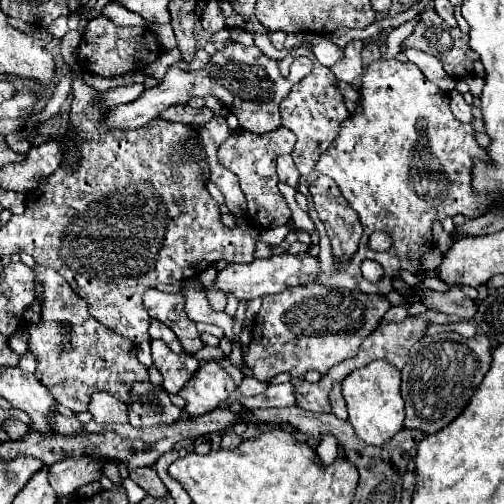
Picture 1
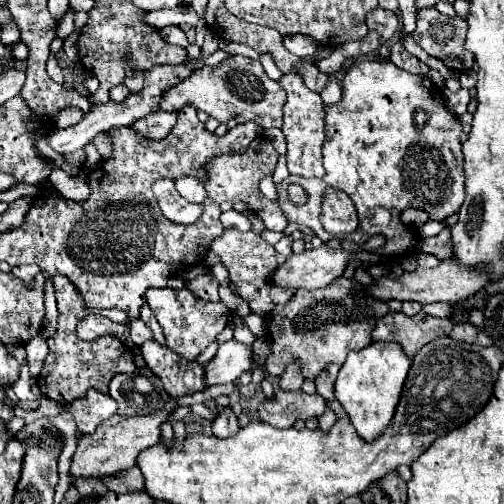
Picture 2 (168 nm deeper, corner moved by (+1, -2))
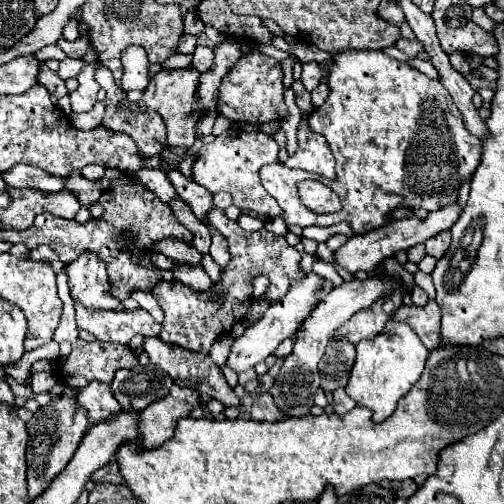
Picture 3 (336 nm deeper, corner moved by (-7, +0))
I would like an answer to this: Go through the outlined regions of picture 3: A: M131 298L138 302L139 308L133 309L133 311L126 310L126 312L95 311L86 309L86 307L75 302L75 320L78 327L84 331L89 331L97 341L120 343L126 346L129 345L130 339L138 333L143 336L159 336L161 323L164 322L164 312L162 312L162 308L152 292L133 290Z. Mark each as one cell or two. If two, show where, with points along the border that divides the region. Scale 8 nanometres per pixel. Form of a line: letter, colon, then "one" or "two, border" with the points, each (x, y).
A: two, border (139, 308), (143, 308), (160, 324)

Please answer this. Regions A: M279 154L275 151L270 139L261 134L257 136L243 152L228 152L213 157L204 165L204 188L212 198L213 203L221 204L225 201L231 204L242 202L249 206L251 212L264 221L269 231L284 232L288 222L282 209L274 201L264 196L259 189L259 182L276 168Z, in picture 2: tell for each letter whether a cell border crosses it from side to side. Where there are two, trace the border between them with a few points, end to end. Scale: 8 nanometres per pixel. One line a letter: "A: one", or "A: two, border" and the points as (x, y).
A: one

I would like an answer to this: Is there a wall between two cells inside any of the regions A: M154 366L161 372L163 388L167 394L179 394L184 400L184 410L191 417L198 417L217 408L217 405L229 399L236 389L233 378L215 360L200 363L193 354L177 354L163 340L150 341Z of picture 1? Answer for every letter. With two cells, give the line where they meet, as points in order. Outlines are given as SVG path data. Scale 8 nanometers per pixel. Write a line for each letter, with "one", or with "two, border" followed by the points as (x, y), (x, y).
A: two, border (201, 363), (190, 378), (178, 393)

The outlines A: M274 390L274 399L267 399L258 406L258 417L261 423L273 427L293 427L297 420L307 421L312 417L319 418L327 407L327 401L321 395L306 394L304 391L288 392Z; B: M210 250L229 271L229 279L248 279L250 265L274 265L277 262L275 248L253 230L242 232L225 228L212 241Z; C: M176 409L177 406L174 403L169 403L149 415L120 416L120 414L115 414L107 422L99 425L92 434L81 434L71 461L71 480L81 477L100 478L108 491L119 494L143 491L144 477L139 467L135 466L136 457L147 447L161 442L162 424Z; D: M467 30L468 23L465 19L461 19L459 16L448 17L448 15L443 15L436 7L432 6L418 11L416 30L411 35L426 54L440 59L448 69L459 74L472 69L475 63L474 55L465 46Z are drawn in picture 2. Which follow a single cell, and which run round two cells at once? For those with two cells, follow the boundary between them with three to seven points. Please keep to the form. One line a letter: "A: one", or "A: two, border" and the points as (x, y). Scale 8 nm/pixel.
A: one
B: one
C: two, border (134, 466), (132, 465), (118, 472), (99, 477)
D: one

